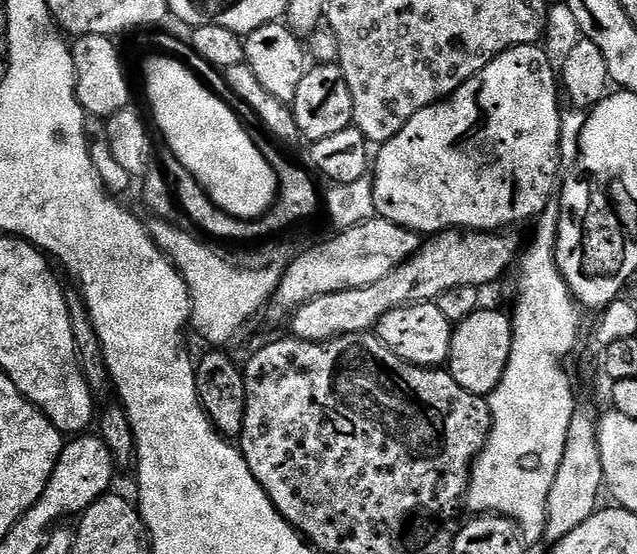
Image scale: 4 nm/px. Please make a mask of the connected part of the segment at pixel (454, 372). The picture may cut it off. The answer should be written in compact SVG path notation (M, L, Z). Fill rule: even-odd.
M477 309L465 315L460 323L455 324L448 341L448 361L446 370L449 375L462 385L471 395L486 397L496 387L506 365L509 347L512 344L512 321L500 311Z

